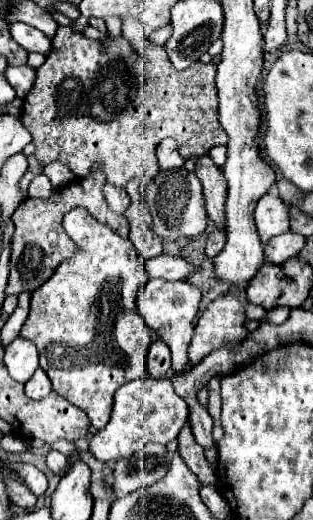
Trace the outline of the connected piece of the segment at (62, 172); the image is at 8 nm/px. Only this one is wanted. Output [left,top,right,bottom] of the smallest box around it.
[44,162,74,188]

